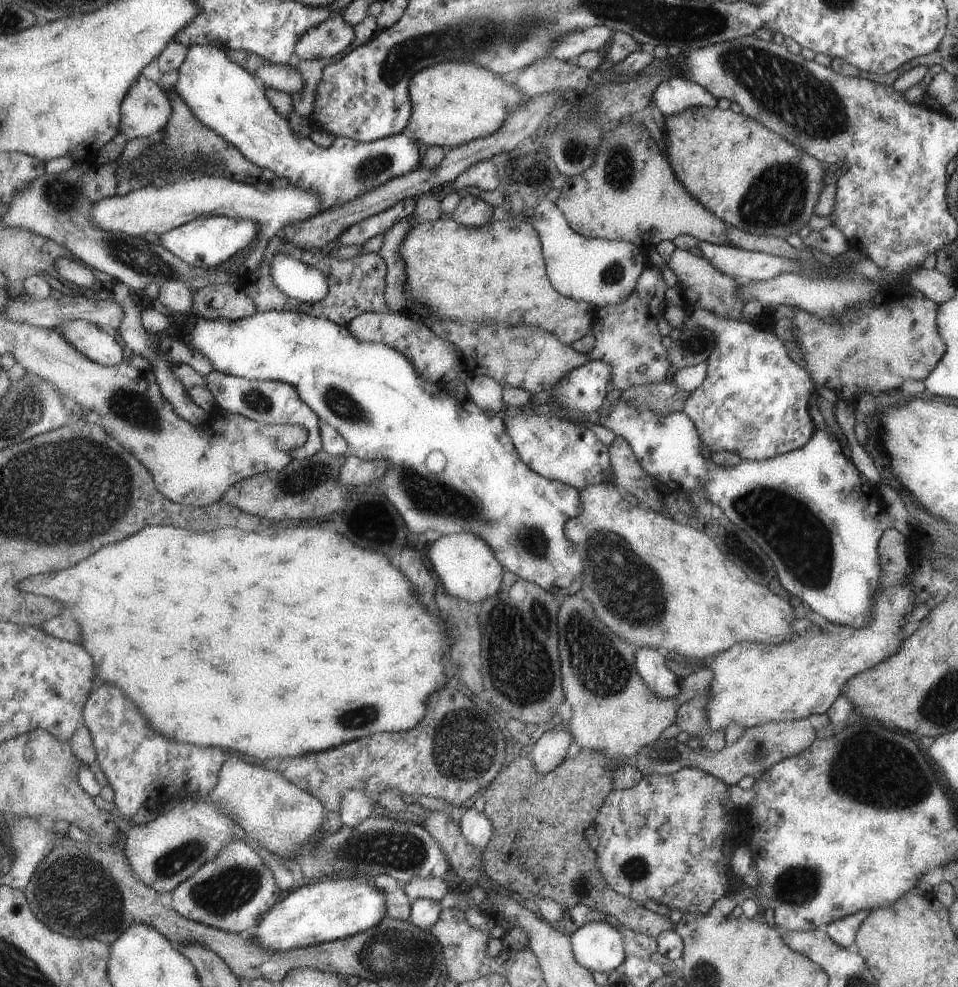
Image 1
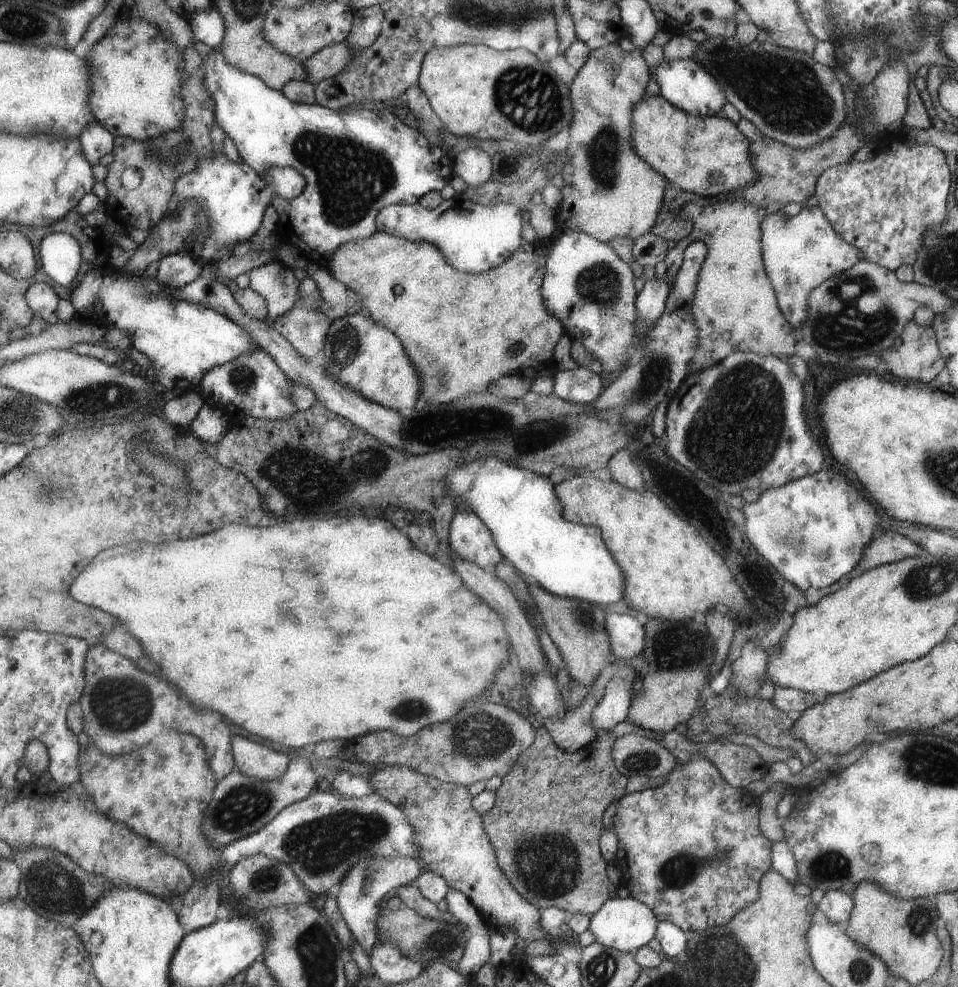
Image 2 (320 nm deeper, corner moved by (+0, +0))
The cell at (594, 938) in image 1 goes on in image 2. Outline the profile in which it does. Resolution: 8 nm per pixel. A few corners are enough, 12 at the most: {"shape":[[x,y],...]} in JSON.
{"shape":[[631,896],[590,916],[595,941],[632,952],[655,937],[659,920]]}

